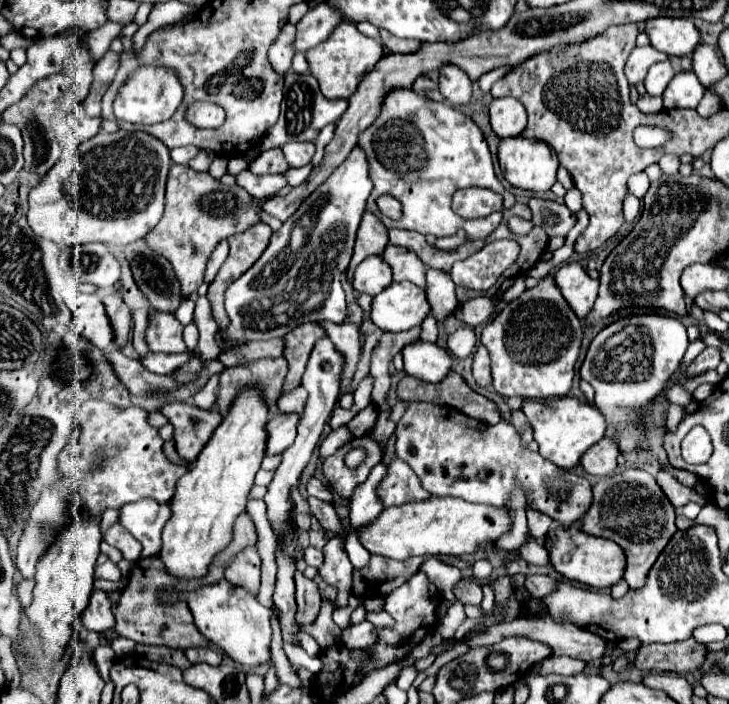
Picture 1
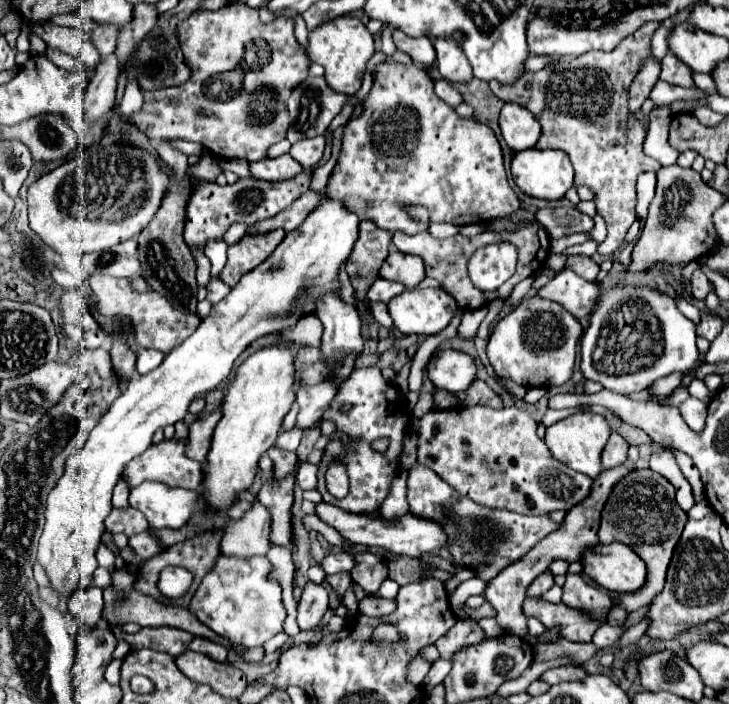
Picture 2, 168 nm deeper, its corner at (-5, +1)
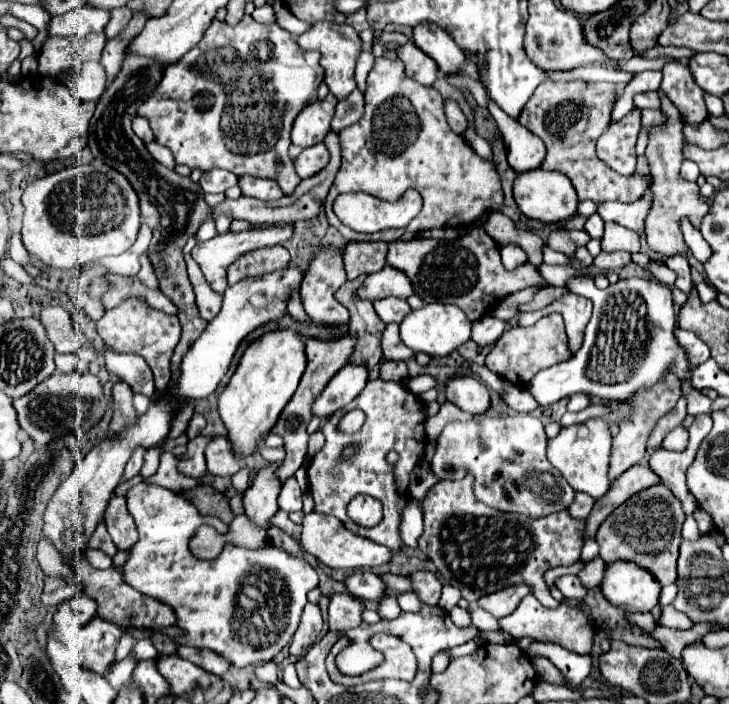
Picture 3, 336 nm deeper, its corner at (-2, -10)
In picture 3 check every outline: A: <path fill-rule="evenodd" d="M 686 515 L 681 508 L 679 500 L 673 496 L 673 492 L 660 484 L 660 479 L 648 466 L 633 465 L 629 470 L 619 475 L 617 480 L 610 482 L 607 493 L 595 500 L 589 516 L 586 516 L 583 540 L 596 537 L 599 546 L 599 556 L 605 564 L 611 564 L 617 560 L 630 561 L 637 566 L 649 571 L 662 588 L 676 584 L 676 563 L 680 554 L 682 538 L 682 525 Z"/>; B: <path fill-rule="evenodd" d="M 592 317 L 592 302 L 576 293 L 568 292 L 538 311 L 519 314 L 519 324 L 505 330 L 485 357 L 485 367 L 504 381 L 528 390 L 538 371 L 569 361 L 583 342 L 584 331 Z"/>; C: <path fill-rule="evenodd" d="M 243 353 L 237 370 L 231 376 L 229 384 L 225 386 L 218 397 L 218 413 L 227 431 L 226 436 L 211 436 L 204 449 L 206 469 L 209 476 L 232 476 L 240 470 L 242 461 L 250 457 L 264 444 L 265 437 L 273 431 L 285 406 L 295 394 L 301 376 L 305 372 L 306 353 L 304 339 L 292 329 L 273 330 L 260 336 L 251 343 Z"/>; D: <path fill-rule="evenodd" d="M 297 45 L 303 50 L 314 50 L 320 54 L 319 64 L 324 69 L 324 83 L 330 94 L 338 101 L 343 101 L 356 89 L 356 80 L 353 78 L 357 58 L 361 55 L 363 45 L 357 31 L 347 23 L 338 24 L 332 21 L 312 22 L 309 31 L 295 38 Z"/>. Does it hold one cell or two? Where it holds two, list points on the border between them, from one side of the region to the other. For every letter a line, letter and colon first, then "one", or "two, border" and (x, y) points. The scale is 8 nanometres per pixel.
A: two, border (659, 484), (647, 486), (619, 504), (600, 523), (595, 533), (596, 536)
B: two, border (518, 325), (530, 325), (544, 315), (558, 312), (563, 319), (567, 345), (572, 353)
C: two, border (226, 436), (229, 449), (241, 462)
D: one

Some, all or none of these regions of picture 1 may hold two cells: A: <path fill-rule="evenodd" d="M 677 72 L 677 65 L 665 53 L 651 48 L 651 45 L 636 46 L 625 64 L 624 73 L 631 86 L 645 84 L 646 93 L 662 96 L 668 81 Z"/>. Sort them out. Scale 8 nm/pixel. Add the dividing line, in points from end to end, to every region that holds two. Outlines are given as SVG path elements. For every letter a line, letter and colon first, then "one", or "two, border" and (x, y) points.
A: two, border (670, 59), (655, 62), (647, 70), (642, 82)

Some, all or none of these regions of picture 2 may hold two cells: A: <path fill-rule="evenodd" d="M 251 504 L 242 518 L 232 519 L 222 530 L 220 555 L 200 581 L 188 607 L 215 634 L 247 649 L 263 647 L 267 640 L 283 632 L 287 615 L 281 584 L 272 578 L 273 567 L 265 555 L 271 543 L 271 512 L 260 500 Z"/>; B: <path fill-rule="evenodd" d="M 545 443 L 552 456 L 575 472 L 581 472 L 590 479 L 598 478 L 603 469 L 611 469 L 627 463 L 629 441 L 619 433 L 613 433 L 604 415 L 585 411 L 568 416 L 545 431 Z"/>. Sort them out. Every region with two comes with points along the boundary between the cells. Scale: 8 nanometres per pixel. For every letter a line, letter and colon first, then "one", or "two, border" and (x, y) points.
A: two, border (220, 551), (225, 555), (264, 555)
B: two, border (612, 432), (608, 436), (600, 454), (600, 463), (603, 468)

